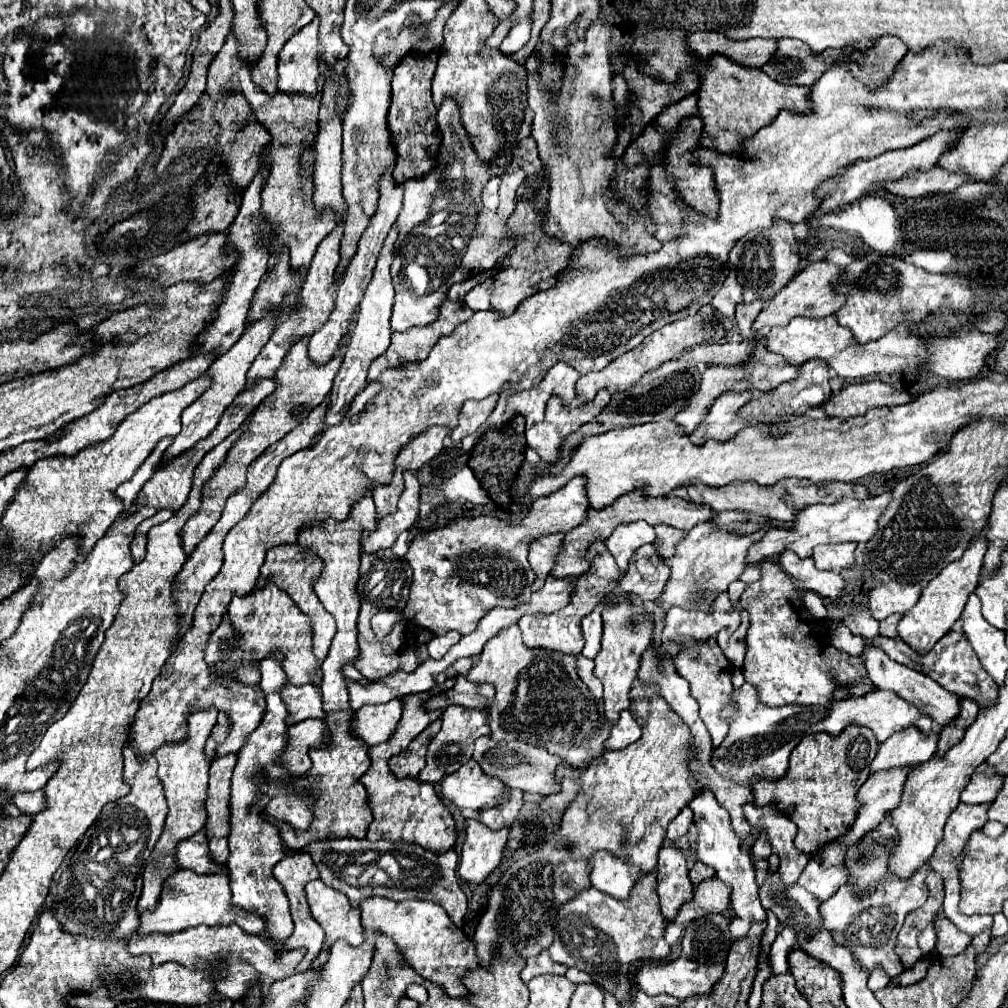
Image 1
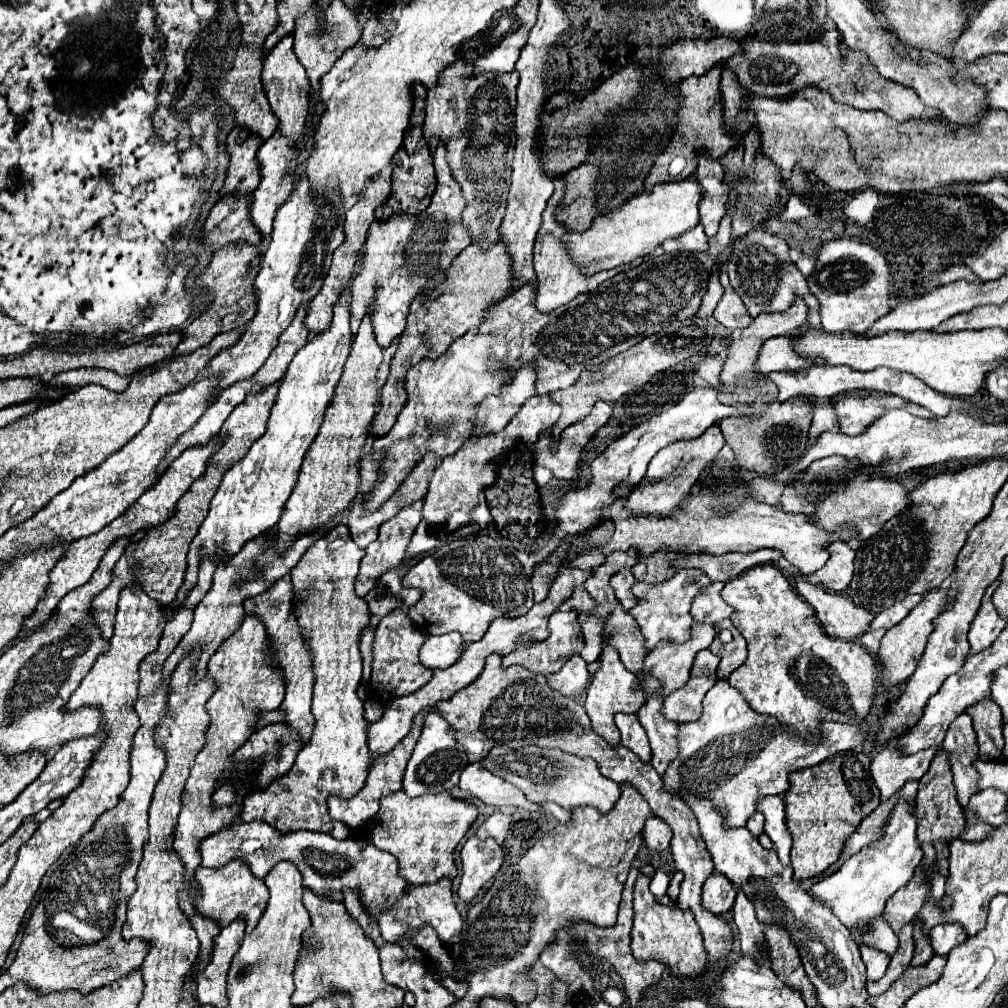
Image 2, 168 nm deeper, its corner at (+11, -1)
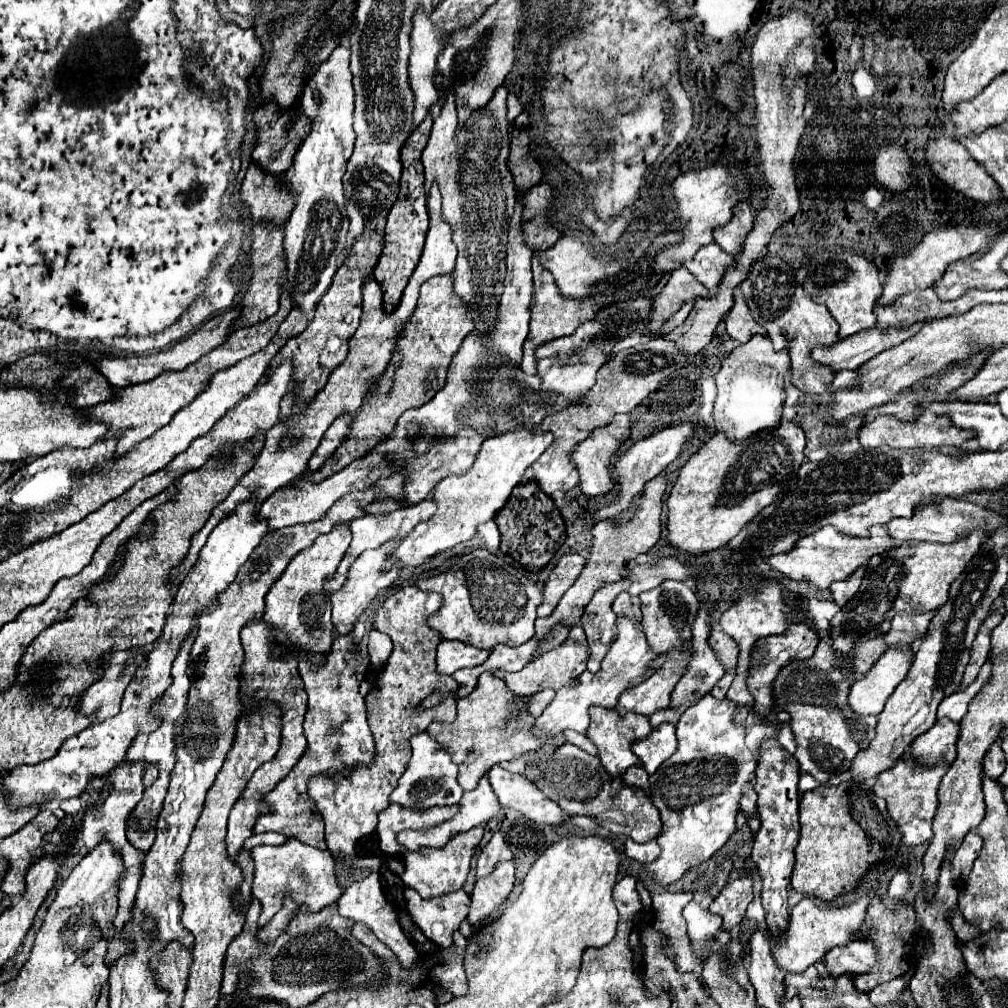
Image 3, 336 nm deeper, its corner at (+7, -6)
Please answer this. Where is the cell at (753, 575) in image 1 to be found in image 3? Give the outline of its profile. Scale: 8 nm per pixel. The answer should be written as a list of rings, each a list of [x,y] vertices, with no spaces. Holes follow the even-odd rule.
[[[704,601],[700,605],[700,611],[696,615],[696,621],[694,621],[694,627],[692,627],[692,635],[694,635],[694,643],[696,643],[696,651],[692,651],[692,659],[688,661],[688,671],[684,671],[684,679],[680,679],[680,683],[676,683],[674,691],[672,691],[672,703],[668,709],[664,711],[658,711],[650,717],[650,723],[652,723],[652,729],[656,729],[660,723],[668,721],[668,723],[678,723],[680,715],[692,705],[696,703],[700,697],[708,695],[712,691],[712,687],[720,681],[720,677],[724,675],[724,667],[720,665],[720,661],[716,659],[714,651],[710,649],[708,645],[708,635],[712,631],[710,627],[710,621],[712,621],[712,615],[710,615],[710,607],[712,607],[712,601]]]

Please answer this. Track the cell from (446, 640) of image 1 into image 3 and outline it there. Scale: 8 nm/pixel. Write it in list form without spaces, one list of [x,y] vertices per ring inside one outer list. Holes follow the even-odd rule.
[[[442,641],[438,645],[436,663],[438,663],[438,671],[440,673],[452,675],[458,669],[476,667],[476,665],[484,663],[488,655],[490,655],[490,651],[478,649],[478,647],[460,643],[460,641]]]

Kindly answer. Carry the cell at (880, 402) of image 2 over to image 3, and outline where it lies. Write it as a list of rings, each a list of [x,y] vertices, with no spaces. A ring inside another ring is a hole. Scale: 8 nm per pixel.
[[[922,411],[922,415],[912,421],[898,421],[894,417],[876,417],[874,421],[870,421],[868,425],[864,425],[860,429],[858,435],[862,447],[866,449],[876,449],[880,445],[888,445],[892,449],[910,449],[910,447],[942,447],[942,445],[952,445],[952,447],[960,447],[964,441],[972,439],[972,431],[962,431],[958,427],[952,425],[952,421],[948,419],[948,415],[936,415],[932,411]]]

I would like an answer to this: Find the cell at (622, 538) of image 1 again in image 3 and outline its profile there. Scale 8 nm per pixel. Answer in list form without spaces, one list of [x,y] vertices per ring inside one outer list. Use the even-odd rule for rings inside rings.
[[[616,581],[610,585],[604,585],[594,593],[590,603],[584,609],[584,615],[580,619],[580,625],[586,633],[588,647],[592,651],[588,659],[588,671],[596,673],[600,671],[600,663],[604,659],[604,653],[608,651],[612,639],[616,637],[616,613],[612,611],[614,599],[630,587],[630,581]]]

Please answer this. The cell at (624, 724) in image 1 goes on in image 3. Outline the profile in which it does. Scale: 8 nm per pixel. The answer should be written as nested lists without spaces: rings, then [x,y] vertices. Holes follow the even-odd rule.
[[[662,723],[658,729],[650,733],[648,739],[644,741],[634,741],[632,751],[640,757],[642,765],[646,767],[648,773],[654,773],[664,759],[672,757],[676,753],[678,739],[676,739],[676,727],[670,723]]]

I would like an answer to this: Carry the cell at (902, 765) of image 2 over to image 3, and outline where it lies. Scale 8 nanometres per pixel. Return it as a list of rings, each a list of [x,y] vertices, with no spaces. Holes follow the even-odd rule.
[[[938,719],[934,727],[916,737],[910,751],[918,757],[920,763],[938,763],[956,759],[956,743],[960,739],[960,725],[952,723],[952,719]]]

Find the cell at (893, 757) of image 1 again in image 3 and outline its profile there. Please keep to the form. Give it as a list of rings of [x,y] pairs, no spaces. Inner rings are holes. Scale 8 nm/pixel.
[[[984,663],[984,667],[980,669],[976,681],[974,681],[968,689],[958,691],[958,693],[952,693],[952,695],[948,695],[948,697],[940,703],[940,707],[938,707],[938,717],[950,717],[950,719],[956,721],[956,723],[962,721],[962,717],[964,717],[966,711],[968,711],[970,701],[976,697],[976,693],[982,689],[982,685],[990,679],[990,671],[992,671],[992,665],[990,665],[990,663]]]

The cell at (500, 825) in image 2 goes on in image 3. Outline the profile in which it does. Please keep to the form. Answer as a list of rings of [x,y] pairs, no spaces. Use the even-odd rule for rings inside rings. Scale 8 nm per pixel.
[[[496,831],[490,839],[490,843],[478,853],[478,865],[476,865],[476,875],[478,877],[484,877],[484,875],[490,875],[496,867],[496,863],[502,863],[502,861],[508,861],[512,859],[512,851],[508,849],[506,841],[504,841],[504,835],[500,831]]]

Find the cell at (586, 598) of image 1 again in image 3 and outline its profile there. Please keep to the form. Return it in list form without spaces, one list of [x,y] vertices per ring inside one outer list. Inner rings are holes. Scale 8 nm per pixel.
[[[574,625],[570,629],[570,635],[568,639],[554,647],[552,651],[536,657],[532,663],[528,663],[528,667],[524,667],[522,671],[518,673],[504,673],[504,671],[496,671],[494,675],[498,679],[502,679],[506,683],[506,687],[516,695],[516,697],[530,697],[538,691],[544,691],[544,689],[560,689],[560,687],[566,687],[566,685],[576,685],[576,679],[580,673],[586,671],[586,661],[588,661],[588,643],[586,643],[586,637],[584,637],[584,631],[582,627]]]

